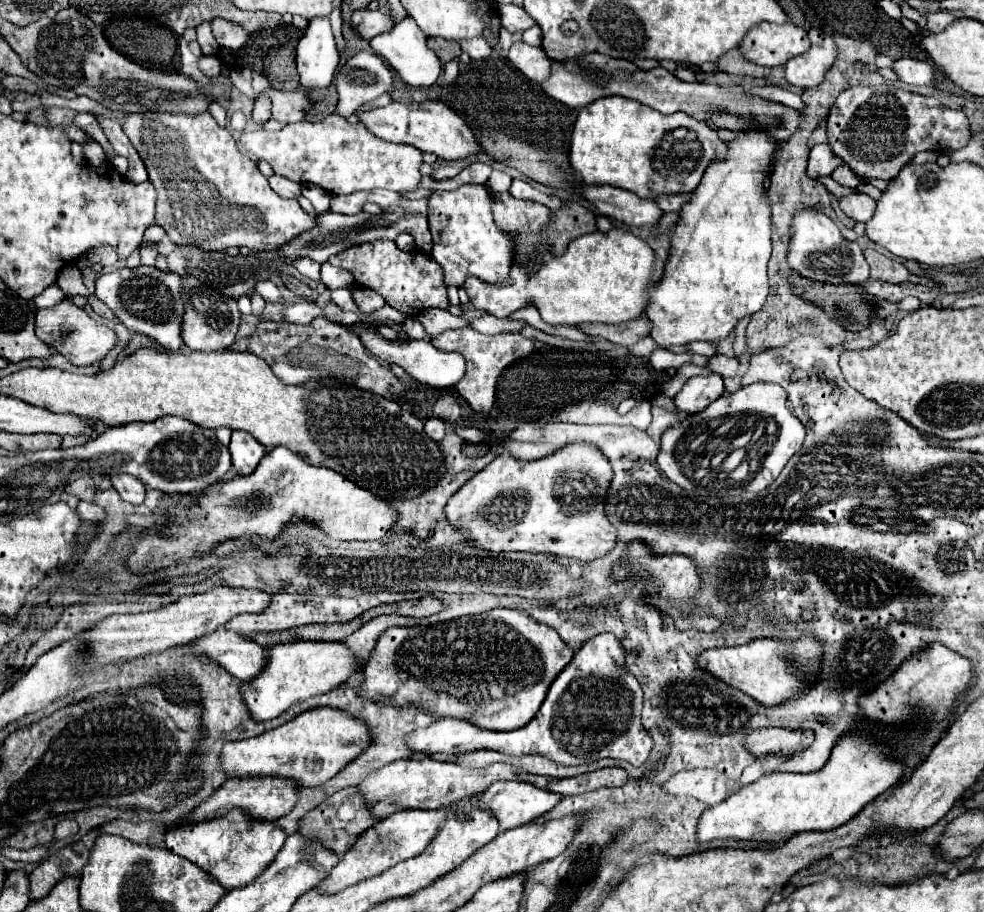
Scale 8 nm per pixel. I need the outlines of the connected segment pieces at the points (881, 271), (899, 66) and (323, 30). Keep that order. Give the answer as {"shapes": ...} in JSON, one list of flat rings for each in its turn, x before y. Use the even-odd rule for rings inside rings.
{"shapes":[[[864,249,864,257,870,265,872,279,880,279,880,281,888,281,888,283,904,283,910,277,910,271,902,263,898,263,874,249]],[[898,59,892,69,898,73,900,81,910,85,932,85,936,79,934,67,918,59]],[[314,17,296,49,302,87,328,87,338,65,336,39,328,17]]]}

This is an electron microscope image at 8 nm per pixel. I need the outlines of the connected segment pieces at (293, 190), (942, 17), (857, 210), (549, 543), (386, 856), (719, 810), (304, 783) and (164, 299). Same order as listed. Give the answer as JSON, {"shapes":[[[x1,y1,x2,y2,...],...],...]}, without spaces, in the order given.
{"shapes":[[[272,175,268,179,268,183,284,199,298,199,302,195,302,187,298,183,292,183,292,181,288,181,288,179,280,177,280,175]],[[941,11,924,16,927,19,926,29,932,33,942,33,944,29,948,29,956,18,947,11]],[[856,193,856,195,842,197,840,199,840,207,854,221,870,221,874,211,876,211,876,201,870,199,868,195]],[[570,443,548,455,546,459,522,463,512,459,508,453,496,457,486,469,476,473,446,505,446,517,454,527,464,527,472,535,472,545,492,549,492,551,528,551,546,553,556,557,570,557,580,561,592,561,608,553,616,541,616,531,608,525,604,517,604,493,608,491,608,481,612,479,612,469,590,443]],[[452,805,434,809,434,811,420,811,420,809,400,809,392,813,386,819,380,819,374,827,366,829,364,833,358,835,356,843,344,853,344,857,338,861,338,865,328,873,326,879,322,879,314,889,320,893,338,893,362,879,380,875,382,871,394,867,400,861,406,861,410,857,420,855,428,843,436,837,438,827,446,823,446,819,454,813]],[[860,733,858,737,844,737,842,745,834,745,832,755,816,773,770,773,760,777,758,781,740,787,736,793,732,793,726,801,708,807,696,825,696,841,698,843,710,843,714,839,736,839,736,841,752,841,752,843,786,843,790,837,802,833,802,831,832,831,844,823,848,823,852,817,856,817,868,803,872,803,882,793,890,791,898,779,902,777,902,757,892,755,892,751,874,739,870,739,866,733]],[[320,707,306,711,258,737,224,743,218,763,228,779,282,777,294,781,298,787,314,787,324,785,348,761,360,755,360,749,364,749,368,741,370,733,360,719,348,715,346,711]],[[140,265,136,269,114,269,102,273,96,279,96,293,102,303,106,303,116,317,134,333,146,335,156,341,164,351,174,353,182,349,182,317,184,317,184,299,182,299,182,277,178,273,166,273,158,267]]]}

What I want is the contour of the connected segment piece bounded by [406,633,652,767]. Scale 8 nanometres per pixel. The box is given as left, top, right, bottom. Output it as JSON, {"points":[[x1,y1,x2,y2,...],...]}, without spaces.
{"points":[[602,633,586,641,570,665,552,683,536,717,514,731,482,731,466,721,440,719,428,727,414,729,406,737,412,755,456,757,476,749,496,749,508,755,540,753,560,765,580,765,602,757,624,759,642,765,652,749,652,739,640,721,642,689,624,665,624,647,612,633]]}

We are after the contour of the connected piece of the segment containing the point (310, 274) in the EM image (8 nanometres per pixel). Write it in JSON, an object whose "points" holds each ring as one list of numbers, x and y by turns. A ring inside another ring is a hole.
{"points":[[300,259,298,263,294,263,294,267,308,279,312,281,320,281,320,265,314,263,312,259]]}

